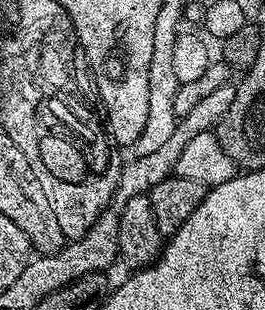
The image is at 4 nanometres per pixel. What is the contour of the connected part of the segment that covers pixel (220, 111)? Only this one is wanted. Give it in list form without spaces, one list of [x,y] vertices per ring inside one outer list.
[[[228,84],[209,93],[208,97],[200,101],[191,112],[182,117],[177,123],[175,132],[167,144],[162,144],[156,152],[147,152],[147,156],[133,156],[122,165],[121,179],[117,181],[117,189],[113,192],[113,200],[105,207],[102,214],[97,215],[95,224],[84,231],[76,240],[70,241],[58,254],[42,254],[36,260],[30,261],[25,267],[24,277],[28,278],[45,278],[45,294],[53,293],[57,289],[69,286],[71,283],[93,274],[97,271],[108,271],[108,266],[118,261],[118,244],[121,210],[129,200],[140,194],[148,195],[149,189],[163,180],[167,180],[173,174],[175,164],[179,156],[183,156],[183,150],[195,136],[203,132],[213,130],[227,116],[231,109],[231,104],[235,104],[237,95],[237,86]]]

